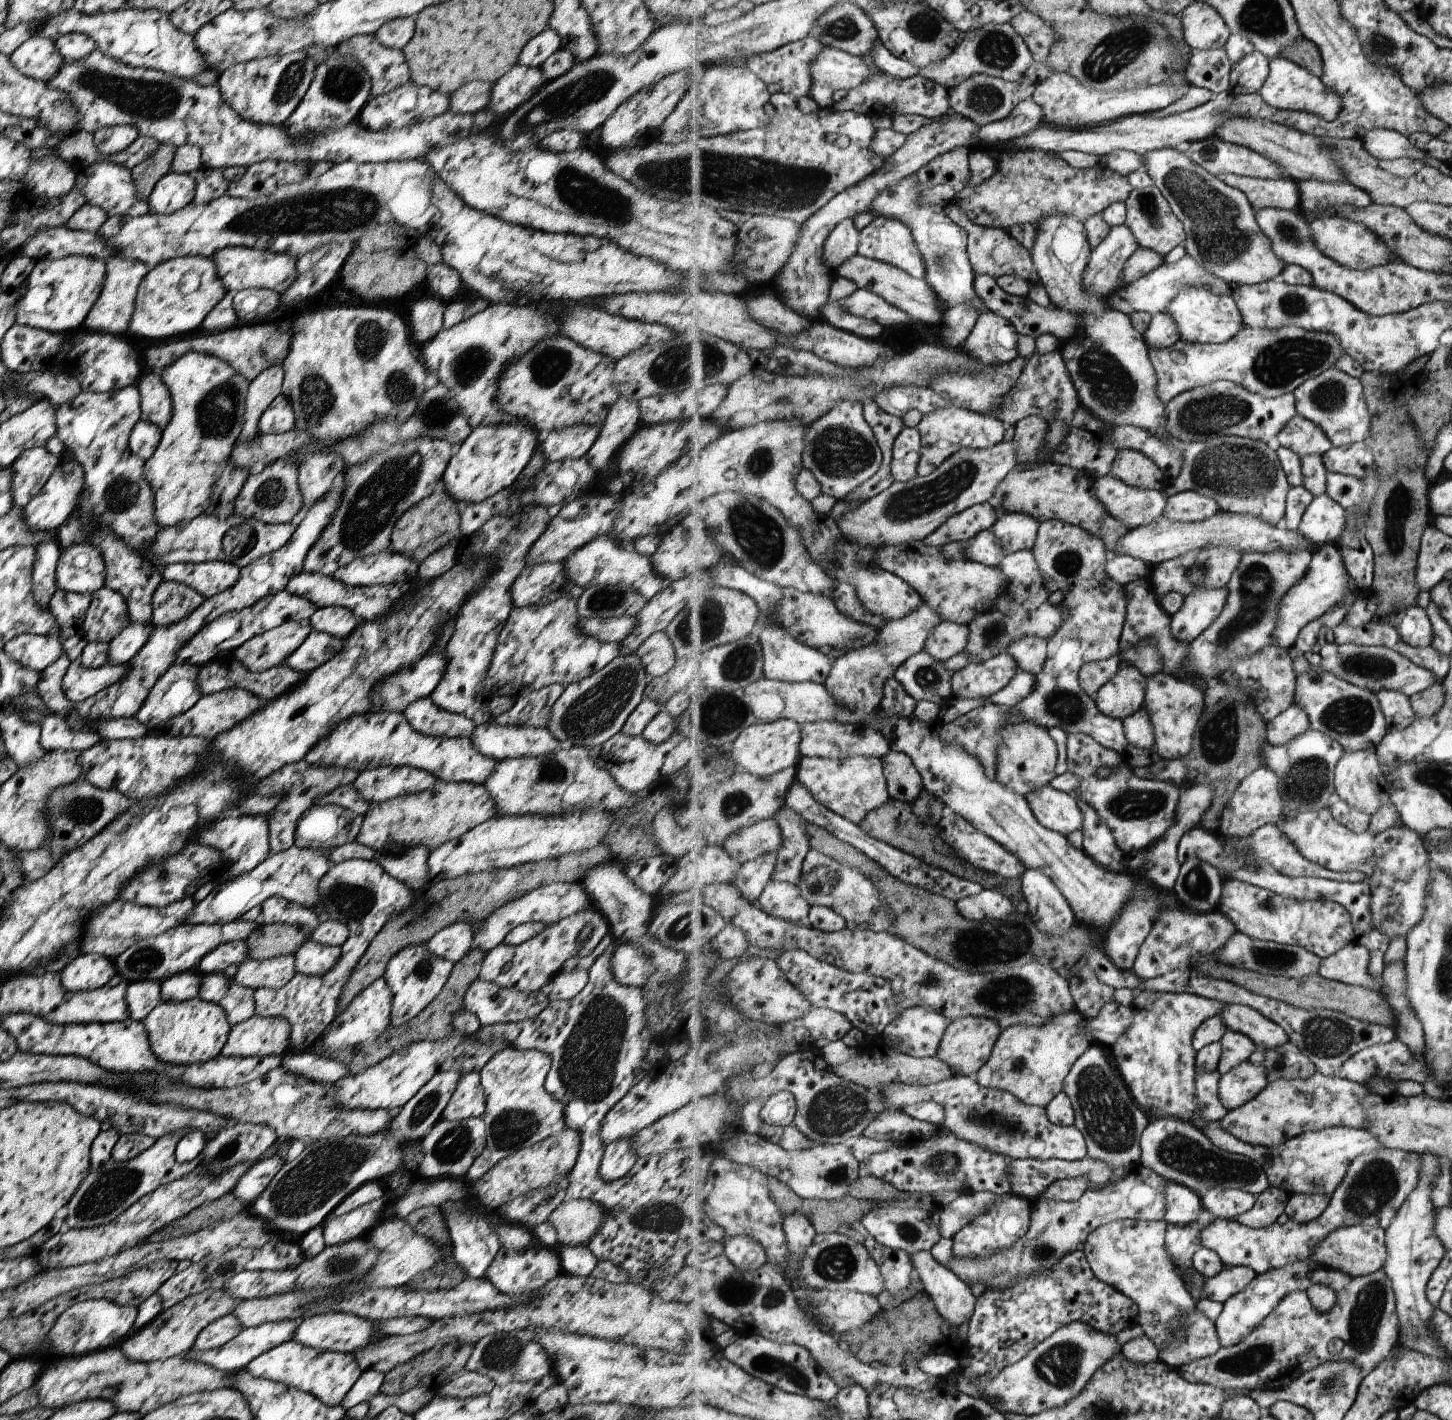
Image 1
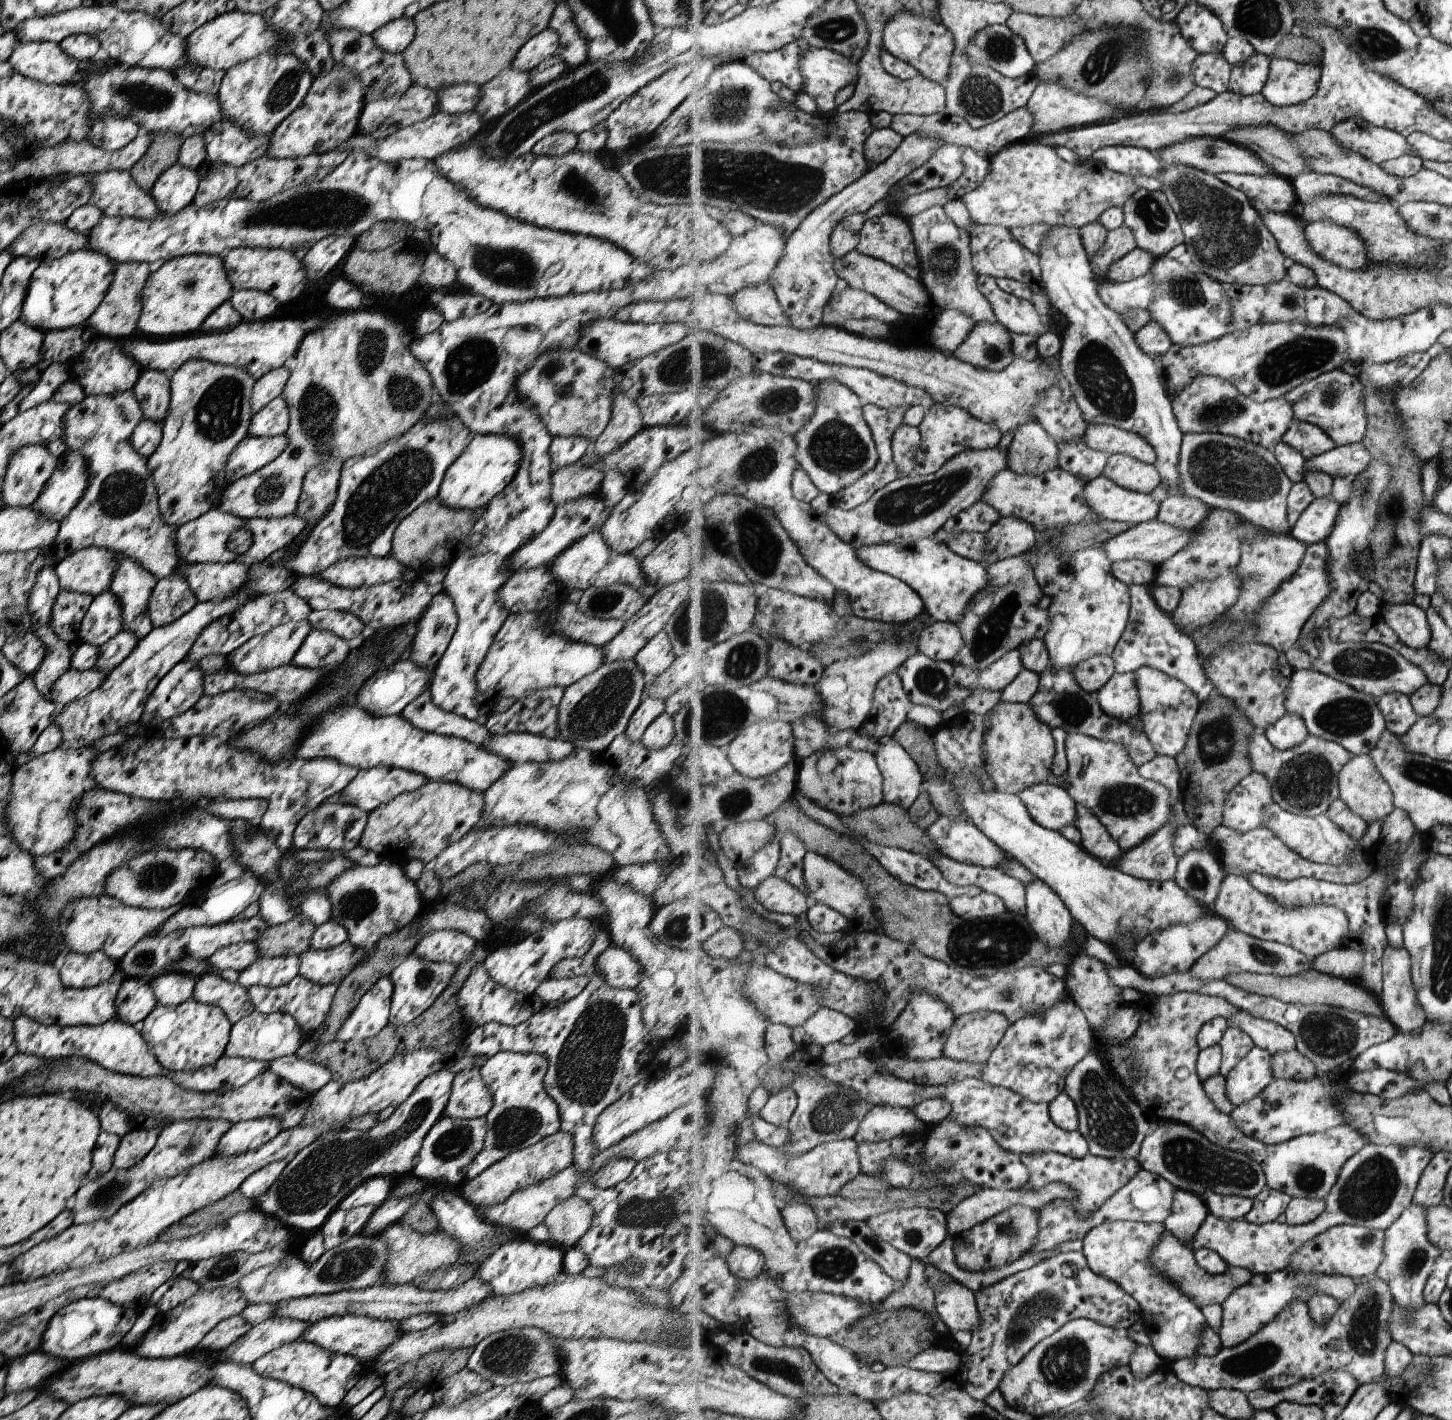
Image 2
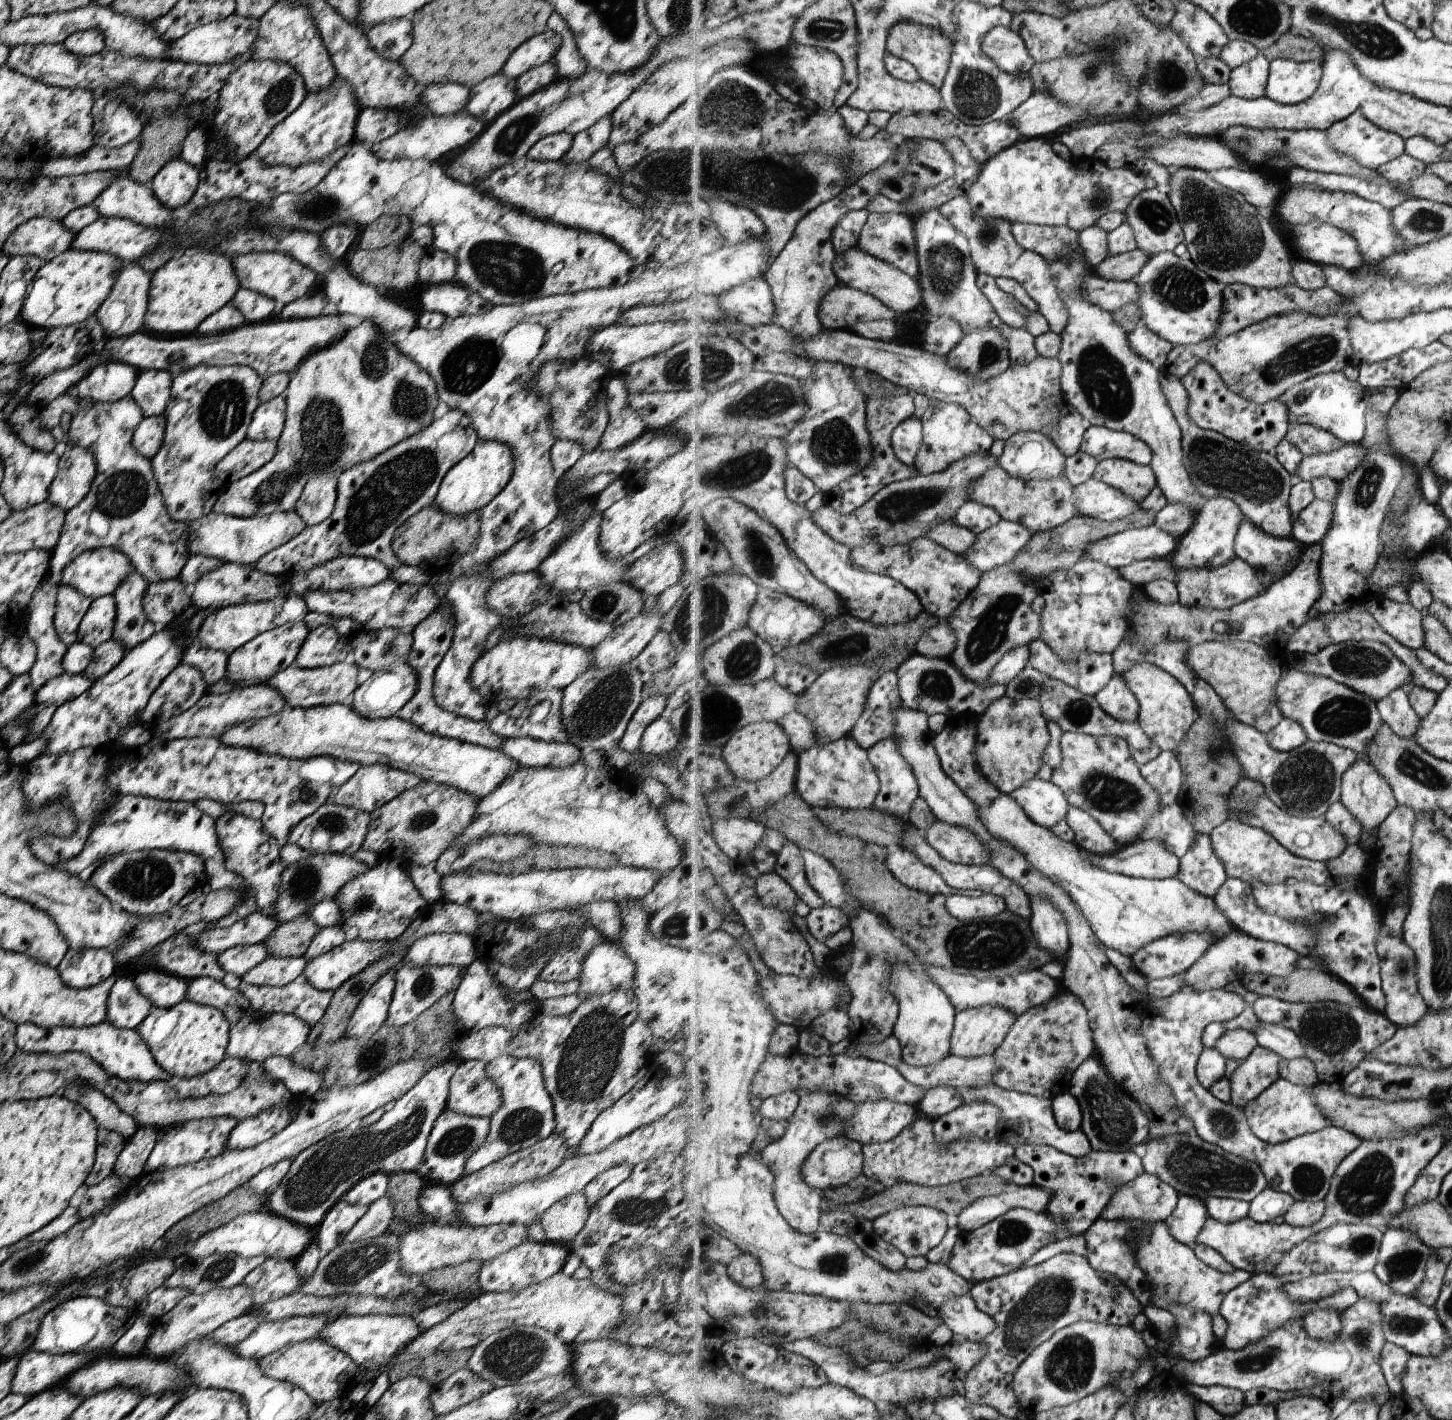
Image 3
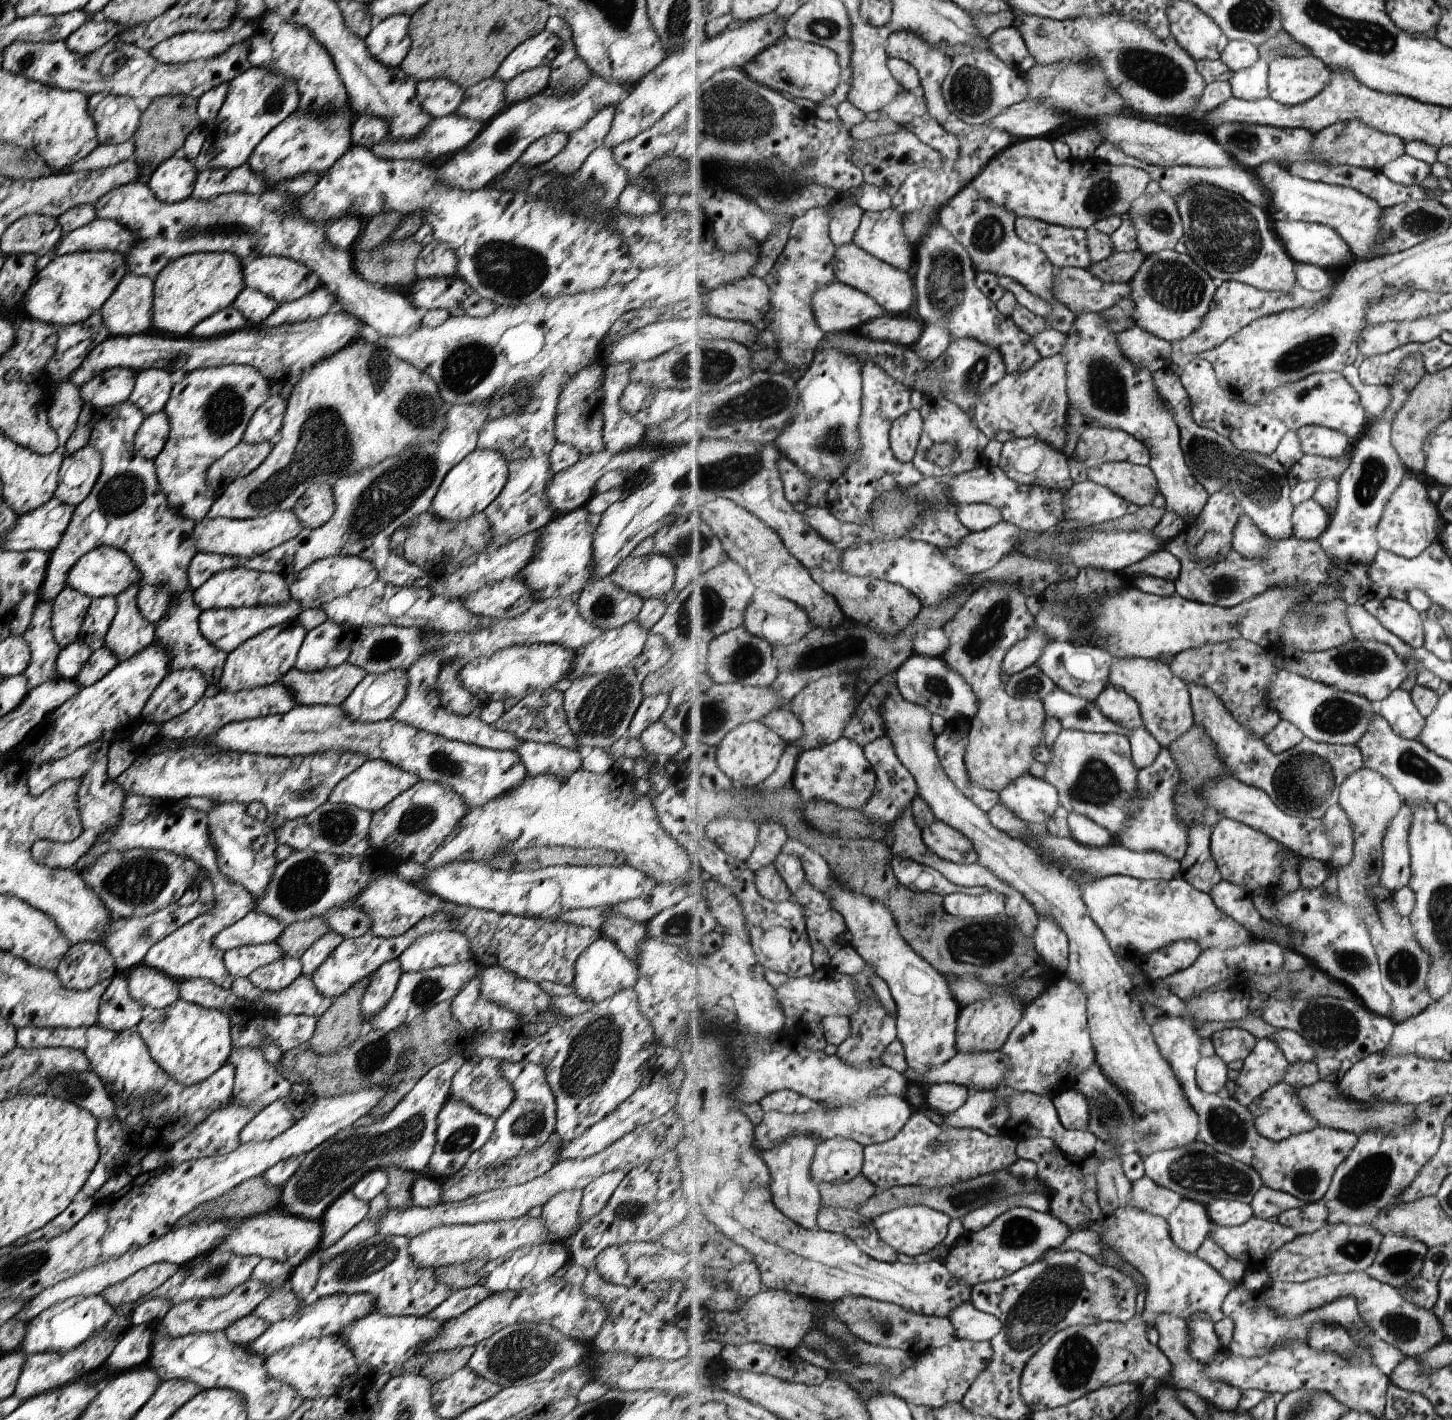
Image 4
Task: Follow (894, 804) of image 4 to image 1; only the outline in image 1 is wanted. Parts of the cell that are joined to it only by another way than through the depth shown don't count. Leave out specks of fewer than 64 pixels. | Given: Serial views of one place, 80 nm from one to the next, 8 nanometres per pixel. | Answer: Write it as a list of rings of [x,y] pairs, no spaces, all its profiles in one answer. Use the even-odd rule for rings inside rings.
[[[891,749],[891,752],[882,760],[885,764],[885,775],[891,797],[915,803],[925,788],[921,774],[911,762],[911,758],[903,752]]]

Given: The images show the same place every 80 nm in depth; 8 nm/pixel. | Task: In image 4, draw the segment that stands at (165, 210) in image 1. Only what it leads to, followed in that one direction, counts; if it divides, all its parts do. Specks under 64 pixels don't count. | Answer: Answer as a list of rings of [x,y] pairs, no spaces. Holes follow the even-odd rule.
[[[177,153],[154,168],[147,185],[159,202],[176,203],[190,196],[196,174],[194,161]]]

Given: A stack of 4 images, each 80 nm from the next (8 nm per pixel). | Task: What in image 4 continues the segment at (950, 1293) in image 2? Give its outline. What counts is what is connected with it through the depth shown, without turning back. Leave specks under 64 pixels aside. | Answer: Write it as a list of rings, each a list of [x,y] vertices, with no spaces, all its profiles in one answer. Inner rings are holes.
[[[972,1302],[956,1308],[949,1318],[961,1339],[992,1341],[1002,1329],[995,1315],[979,1310]]]

